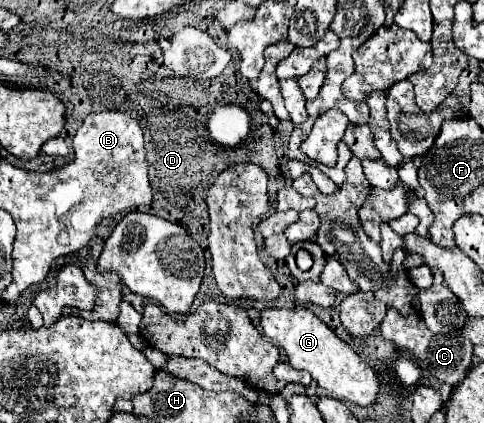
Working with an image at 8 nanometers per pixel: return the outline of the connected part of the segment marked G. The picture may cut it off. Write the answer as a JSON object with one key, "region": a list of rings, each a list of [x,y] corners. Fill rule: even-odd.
{"region":[[[303,307],[263,309],[261,327],[263,327],[263,333],[271,341],[277,341],[275,345],[287,353],[289,363],[295,369],[309,371],[313,381],[319,387],[323,387],[327,393],[331,393],[331,397],[359,405],[359,407],[371,407],[375,403],[379,393],[377,373],[309,309],[303,309]]]}

